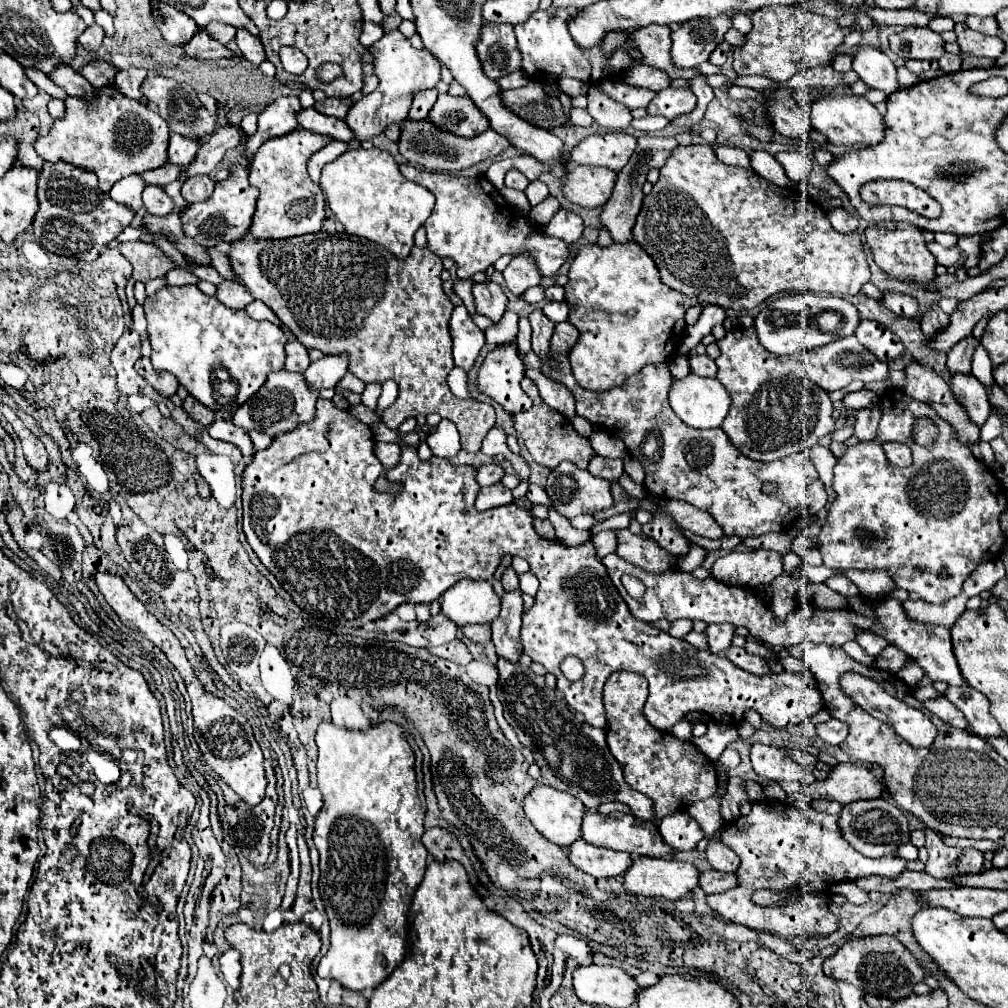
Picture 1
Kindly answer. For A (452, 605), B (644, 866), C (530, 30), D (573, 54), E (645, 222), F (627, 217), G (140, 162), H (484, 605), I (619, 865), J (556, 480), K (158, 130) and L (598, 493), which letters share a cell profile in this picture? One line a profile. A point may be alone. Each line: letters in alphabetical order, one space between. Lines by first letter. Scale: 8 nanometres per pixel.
A H
B
C D
E
F
G K
I
J L

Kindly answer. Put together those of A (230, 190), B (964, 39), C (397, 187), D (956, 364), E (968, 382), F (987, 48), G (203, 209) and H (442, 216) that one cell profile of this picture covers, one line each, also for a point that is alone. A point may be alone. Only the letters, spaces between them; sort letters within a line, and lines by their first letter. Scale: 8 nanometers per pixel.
A G
B F
C
D
E
H

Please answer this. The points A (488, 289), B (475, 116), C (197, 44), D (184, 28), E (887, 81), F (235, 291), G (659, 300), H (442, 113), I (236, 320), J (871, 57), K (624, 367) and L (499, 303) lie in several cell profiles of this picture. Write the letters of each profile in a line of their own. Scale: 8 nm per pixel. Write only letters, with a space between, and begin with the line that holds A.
A L
B H
C
D
E J
F
G K
I

